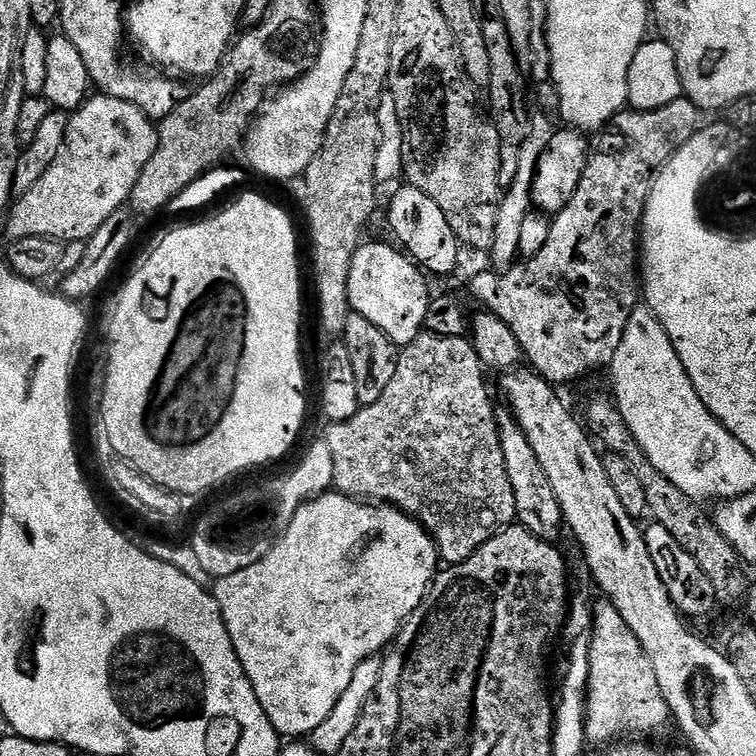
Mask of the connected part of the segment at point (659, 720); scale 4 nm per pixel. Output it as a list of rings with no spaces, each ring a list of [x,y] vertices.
[[[606,598],[595,601],[588,640],[588,706],[584,711],[584,734],[589,745],[611,746],[625,738],[652,738],[670,724],[668,703],[658,686],[658,674],[634,638],[634,630]]]

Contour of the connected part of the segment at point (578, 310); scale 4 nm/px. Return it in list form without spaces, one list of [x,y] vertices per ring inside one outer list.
[[[686,98],[666,102],[666,106],[658,106],[658,110],[646,110],[637,112],[635,110],[625,110],[613,118],[611,127],[620,131],[620,136],[628,145],[621,152],[600,152],[589,155],[588,164],[582,170],[582,178],[578,182],[578,190],[574,190],[574,198],[566,202],[566,206],[560,212],[555,213],[552,225],[550,226],[550,239],[546,246],[538,250],[538,254],[521,259],[510,268],[493,271],[493,276],[480,276],[472,284],[472,296],[480,303],[480,306],[490,306],[495,316],[502,318],[506,326],[510,326],[510,334],[518,338],[518,346],[525,361],[529,360],[531,371],[536,372],[553,386],[568,384],[571,380],[580,380],[583,376],[588,376],[591,372],[596,372],[599,368],[607,369],[612,363],[614,354],[618,354],[618,345],[622,343],[622,334],[626,334],[626,322],[630,322],[630,314],[642,300],[642,272],[638,267],[638,245],[642,240],[642,225],[644,222],[644,207],[648,201],[648,189],[654,173],[663,168],[664,164],[673,152],[677,152],[689,138],[695,134],[696,129],[701,127],[701,109],[696,107],[694,102]]]

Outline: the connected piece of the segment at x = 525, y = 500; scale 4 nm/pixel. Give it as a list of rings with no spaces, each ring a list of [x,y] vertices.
[[[497,411],[496,425],[500,435],[502,458],[506,458],[506,474],[510,474],[510,486],[514,490],[516,520],[539,539],[558,541],[560,531],[563,533],[566,528],[564,515],[562,506],[558,506],[558,497],[554,494],[554,486],[550,486],[550,478],[546,478],[546,470],[542,470],[542,462],[538,462],[538,457],[530,447],[530,442],[526,442],[526,434],[522,430],[522,426],[518,426],[511,411]]]

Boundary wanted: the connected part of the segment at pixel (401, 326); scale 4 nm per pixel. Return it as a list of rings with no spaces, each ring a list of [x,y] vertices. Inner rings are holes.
[[[361,243],[350,262],[348,307],[374,322],[398,346],[414,342],[425,331],[426,310],[430,293],[425,273],[411,256],[388,244]]]

